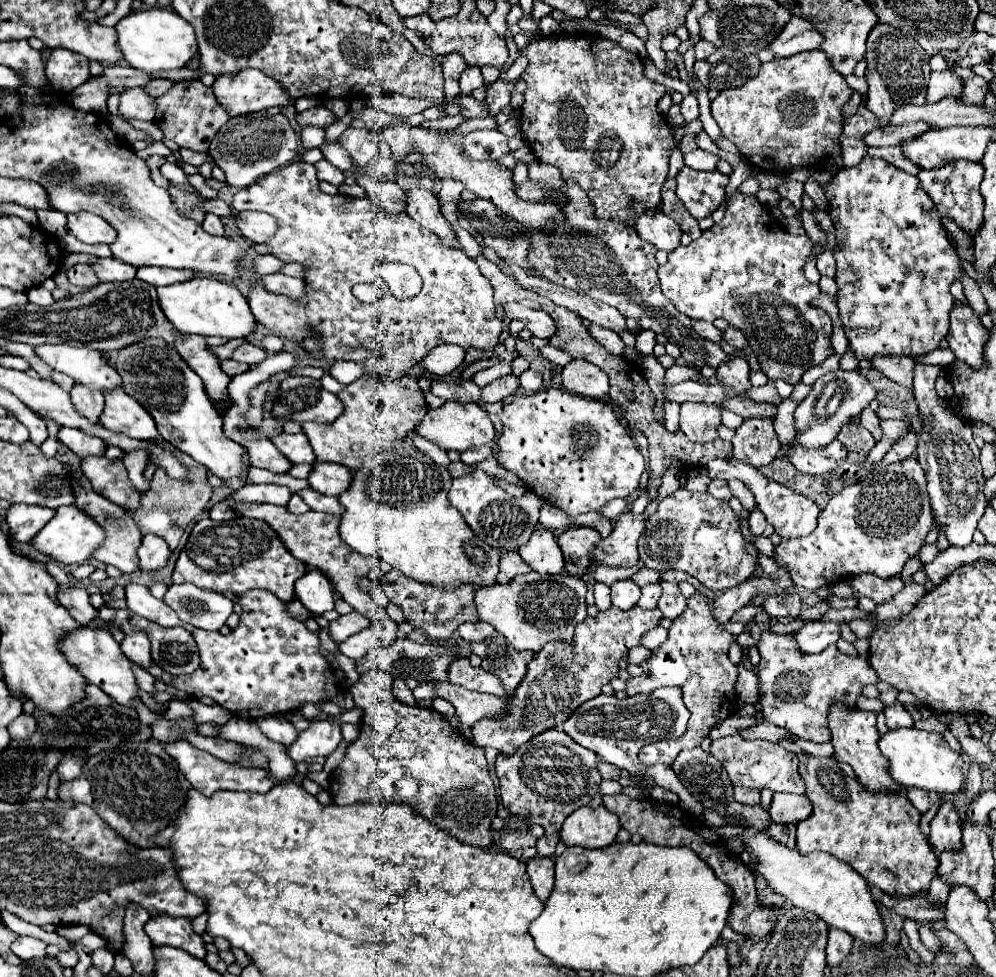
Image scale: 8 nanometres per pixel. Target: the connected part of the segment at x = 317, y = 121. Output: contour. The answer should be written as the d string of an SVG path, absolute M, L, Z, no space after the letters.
M318 105L297 114L297 122L299 122L299 126L301 126L301 128L306 125L312 125L324 129L335 121L335 115L323 105Z

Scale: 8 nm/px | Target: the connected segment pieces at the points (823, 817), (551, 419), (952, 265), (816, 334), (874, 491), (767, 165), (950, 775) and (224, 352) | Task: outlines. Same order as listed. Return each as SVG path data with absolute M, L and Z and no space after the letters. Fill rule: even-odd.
M799 754L799 774L807 786L805 796L813 804L813 814L797 824L797 850L801 854L827 852L847 864L851 864L871 886L877 886L889 896L915 896L929 890L929 884L939 866L937 854L931 850L927 836L919 830L921 814L919 810L903 796L891 794L871 794L855 778L841 774L839 762L835 758L815 758L809 754Z
M545 388L533 394L517 394L511 402L505 402L499 412L499 420L503 424L503 432L497 440L497 462L519 476L529 490L567 512L571 518L599 510L613 498L627 498L639 488L639 478L645 472L643 454L629 432L621 426L615 412L601 400L577 396L559 388Z
M863 158L857 166L853 168L843 168L833 180L831 184L827 184L825 188L825 196L829 200L829 216L837 228L837 238L843 242L843 248L835 252L835 260L837 260L837 274L835 274L835 282L839 286L837 292L837 304L839 304L839 314L843 320L843 328L845 334L849 338L849 344L855 352L855 356L873 360L875 356L919 356L925 352L931 352L935 348L939 348L939 342L947 336L949 332L949 314L953 308L953 296L949 292L949 286L953 282L961 282L963 276L963 268L961 268L961 260L953 248L953 244L947 238L947 230L943 228L937 210L933 208L933 202L929 200L929 196L919 188L919 180L917 176L911 176L907 172L901 172L899 168L893 168L893 164L887 164L881 158Z
M735 192L733 198L731 198L729 204L727 204L725 218L723 218L721 222L713 224L709 230L703 230L701 238L693 240L689 246L681 246L681 248L673 250L673 252L669 254L667 264L665 264L665 266L659 266L661 290L663 290L663 294L675 304L675 308L679 308L679 312L687 314L689 318L709 320L709 322L713 322L713 320L717 320L717 318L725 318L731 326L743 330L745 336L747 336L747 340L749 340L749 346L751 346L751 350L755 352L755 356L759 358L761 370L767 374L767 378L769 378L769 380L783 380L783 382L787 382L787 384L797 384L797 382L801 380L801 376L805 374L805 370L809 370L809 368L821 364L827 356L833 354L833 346L831 346L831 318L829 318L825 312L821 312L819 308L813 306L813 300L817 298L817 294L819 294L821 290L819 290L819 286L811 284L811 282L805 278L805 274L803 274L803 266L805 266L807 258L811 256L811 250L813 250L813 242L809 240L809 236L805 236L805 234L803 234L803 236L793 236L793 234L785 232L783 226L781 226L775 218L769 218L767 210L757 202L755 196L745 196L745 194ZM783 304L791 306L791 308L797 312L797 314L793 314L793 316L797 316L797 318L783 318Z
M915 456L879 466L861 478L859 484L843 488L829 500L813 534L781 540L775 546L777 556L773 560L791 574L795 586L807 590L863 572L881 578L901 574L905 562L919 552L923 538L935 526L925 484L925 472Z
M811 50L761 64L759 74L743 86L721 90L711 104L711 112L724 137L738 147L751 166L783 174L839 156L839 136L843 132L841 108L851 94L853 88L833 70L825 52Z
M899 728L889 730L879 740L881 754L891 762L891 776L895 782L909 786L919 786L941 796L959 794L963 786L963 758L945 742L941 734L915 730L915 728Z
M245 338L245 340L229 340L225 346L217 346L217 348L211 348L211 352L215 352L217 356L221 356L221 360L229 358L235 350L235 346L239 346L241 342L251 342L251 338Z

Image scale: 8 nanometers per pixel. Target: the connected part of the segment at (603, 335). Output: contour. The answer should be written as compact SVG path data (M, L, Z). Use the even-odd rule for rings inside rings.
M589 324L587 330L589 330L589 334L591 334L601 346L605 346L611 354L617 354L617 356L623 354L623 340L621 340L621 336L617 336L613 330L605 330L605 328L597 326L597 324Z

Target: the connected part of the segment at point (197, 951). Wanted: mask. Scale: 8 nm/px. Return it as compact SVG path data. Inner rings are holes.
M157 916L145 924L145 932L151 938L153 946L173 946L187 950L191 956L203 960L207 950L201 940L191 928L191 920L185 918L171 918L171 916Z

